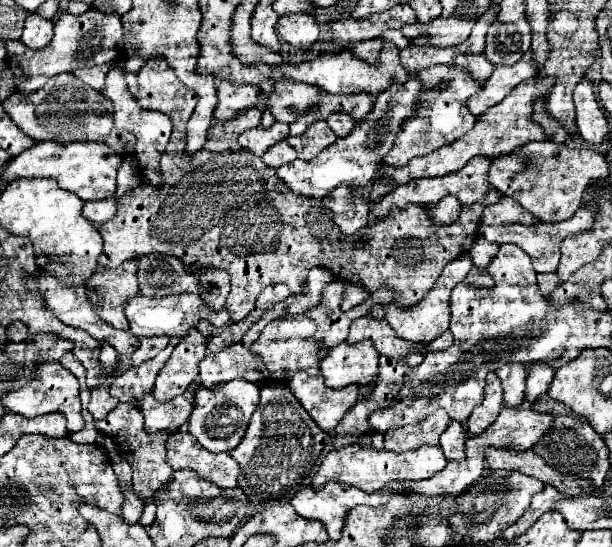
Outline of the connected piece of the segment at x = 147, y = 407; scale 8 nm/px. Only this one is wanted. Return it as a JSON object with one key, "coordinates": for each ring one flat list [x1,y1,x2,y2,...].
{"coordinates":[[145,395,141,405,141,413,145,415,145,429,149,433,175,433,183,425,187,425,191,407,193,399,187,399,185,395,171,399,171,403,159,403,153,395]]}

